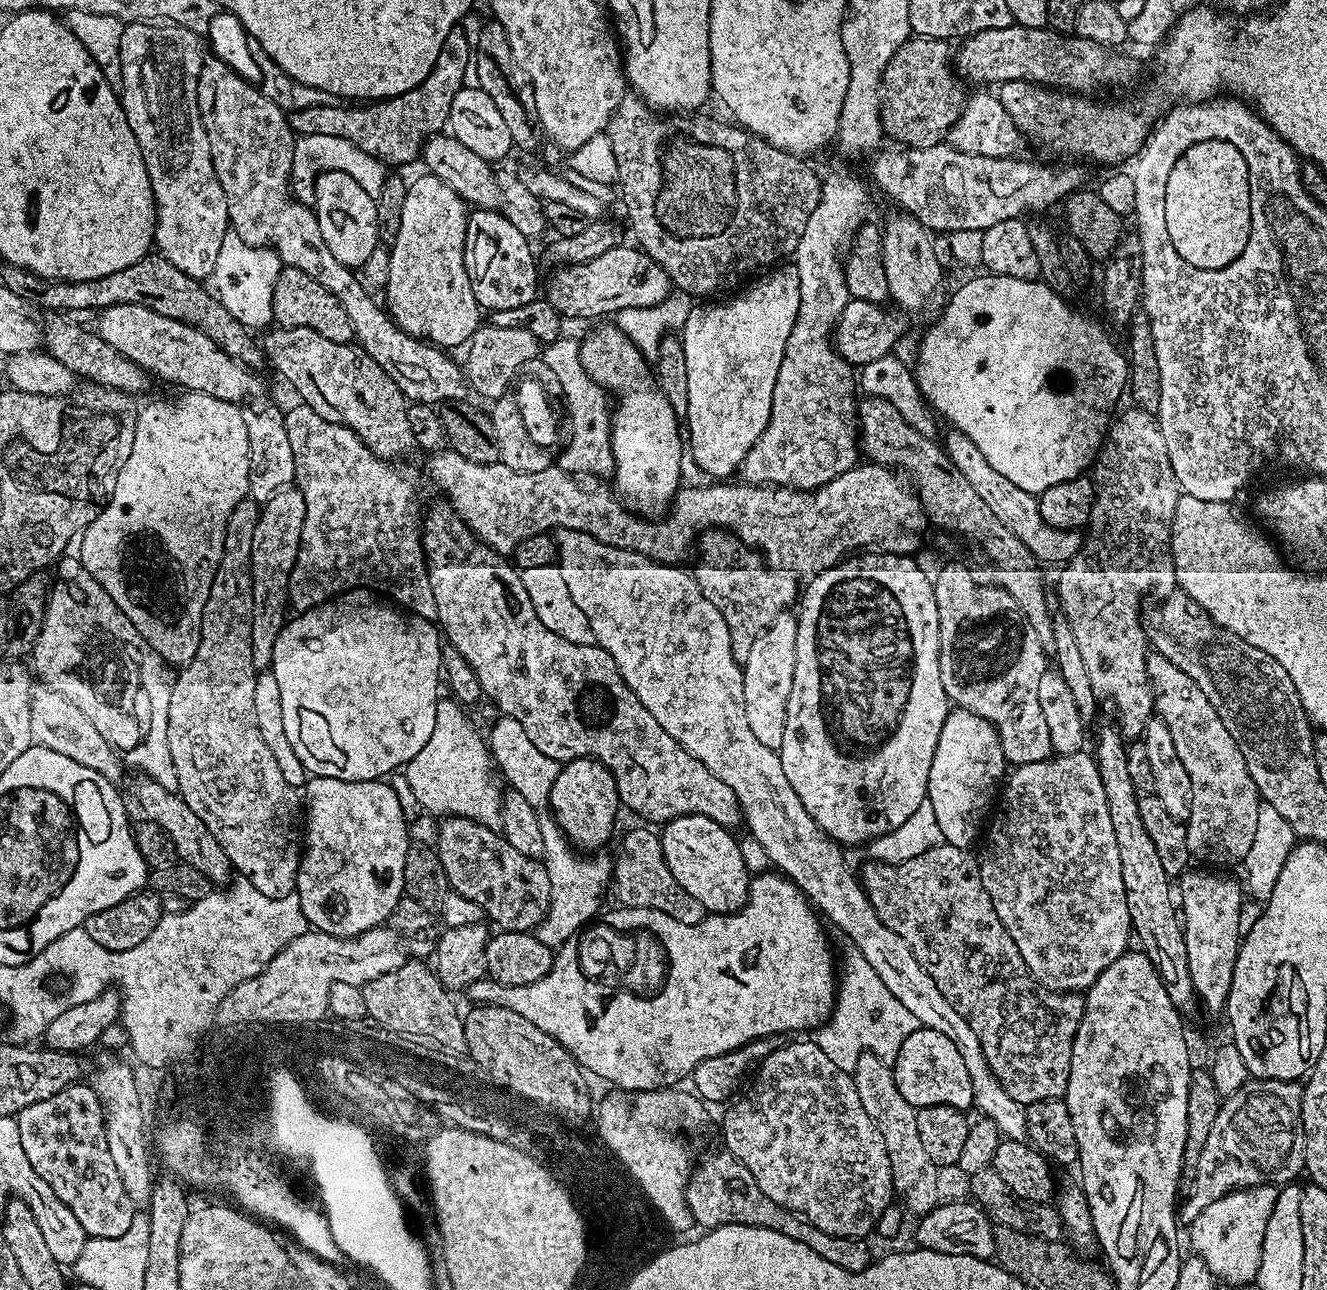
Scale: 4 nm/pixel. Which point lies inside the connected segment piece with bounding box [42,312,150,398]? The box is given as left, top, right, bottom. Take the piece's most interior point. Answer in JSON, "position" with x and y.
{"position":[85,353]}

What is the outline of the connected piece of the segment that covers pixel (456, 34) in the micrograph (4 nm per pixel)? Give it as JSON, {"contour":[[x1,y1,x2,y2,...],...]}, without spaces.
{"contour":[[457,26,446,34,442,50,438,50,438,62,430,74,414,90,406,90,386,100,364,102,355,106,350,102,333,102,322,106,306,106,306,110,294,110,287,113,288,125,297,137,325,136,326,138,346,138,354,142,358,150,378,158,386,166,408,164,411,160,419,161,422,149,431,136,445,131,450,118,450,105,453,104,458,90,462,90,466,64,474,54,470,36]]}

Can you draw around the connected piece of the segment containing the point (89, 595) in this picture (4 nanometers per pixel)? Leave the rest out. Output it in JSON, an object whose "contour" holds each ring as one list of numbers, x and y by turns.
{"contour":[[73,562,69,566,68,576,70,579,76,580,76,596,63,596,62,593,54,593,53,591,47,597,41,632,38,634,38,638,30,653,30,660,36,663,36,668,34,667,35,675,39,677,44,686,53,688,58,694,68,698,74,706,78,706,79,710,86,714,86,718,90,718,90,723,102,733,102,738,106,738,106,742,110,742,112,747,122,754,123,763,129,769,137,768,137,773,150,777,154,782,158,782,158,786,166,786,166,790,171,792,177,791,178,774,174,766,174,758,170,758,170,742,166,742,166,718,170,714,170,694,172,693,172,682,174,679,173,669,152,649,150,642,146,642,146,638,142,638,142,634,138,634,134,622,130,622,130,618,126,618,126,614,122,614,122,610,113,602,110,594,106,594,104,587,89,572,83,571,79,563]]}

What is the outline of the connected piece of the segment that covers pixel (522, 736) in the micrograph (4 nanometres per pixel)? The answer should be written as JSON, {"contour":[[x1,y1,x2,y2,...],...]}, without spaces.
{"contour":[[499,715,491,723,490,734,486,741,492,758,500,768,507,780,511,783,511,789,522,794,522,798,534,807,538,820,544,820,544,816,553,816,549,802,550,790,553,789,554,781,560,773,561,763,546,756,542,750,535,746,534,742,526,735,522,724,513,716]]}

